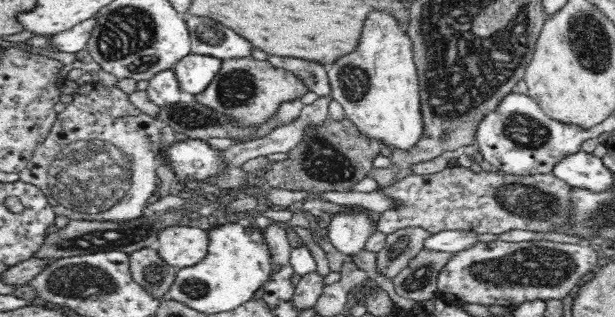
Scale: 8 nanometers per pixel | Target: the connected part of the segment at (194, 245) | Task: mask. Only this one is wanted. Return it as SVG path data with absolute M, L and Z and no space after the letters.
M170 224L156 232L156 254L176 269L192 267L208 253L205 230L196 226Z

